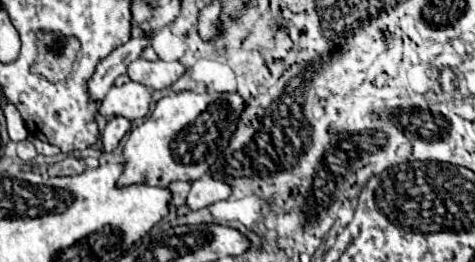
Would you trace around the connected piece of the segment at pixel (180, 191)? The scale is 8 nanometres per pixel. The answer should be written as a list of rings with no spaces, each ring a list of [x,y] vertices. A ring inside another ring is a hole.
[[[174,181],[168,185],[168,189],[172,191],[172,205],[180,207],[186,203],[186,195],[190,193],[190,183],[184,183],[184,181]]]

